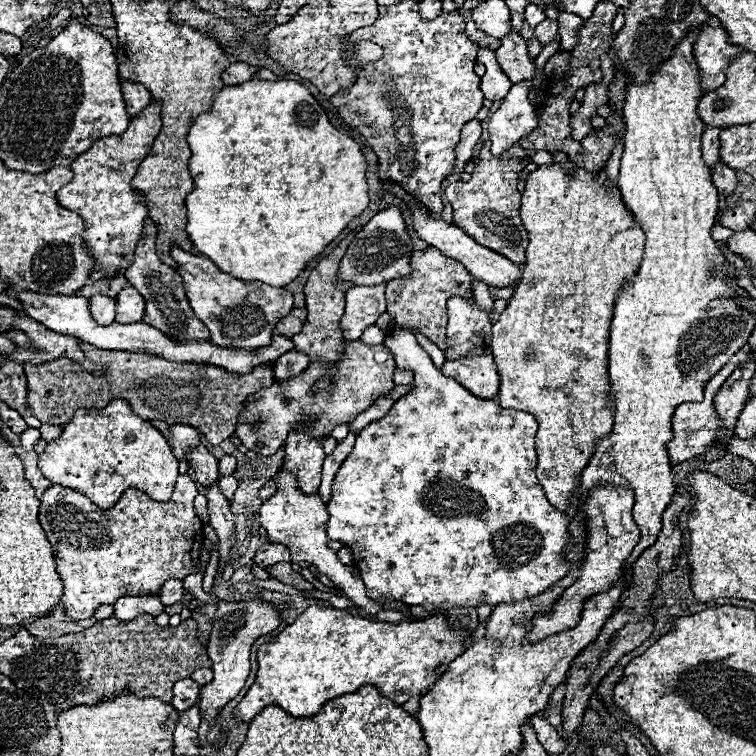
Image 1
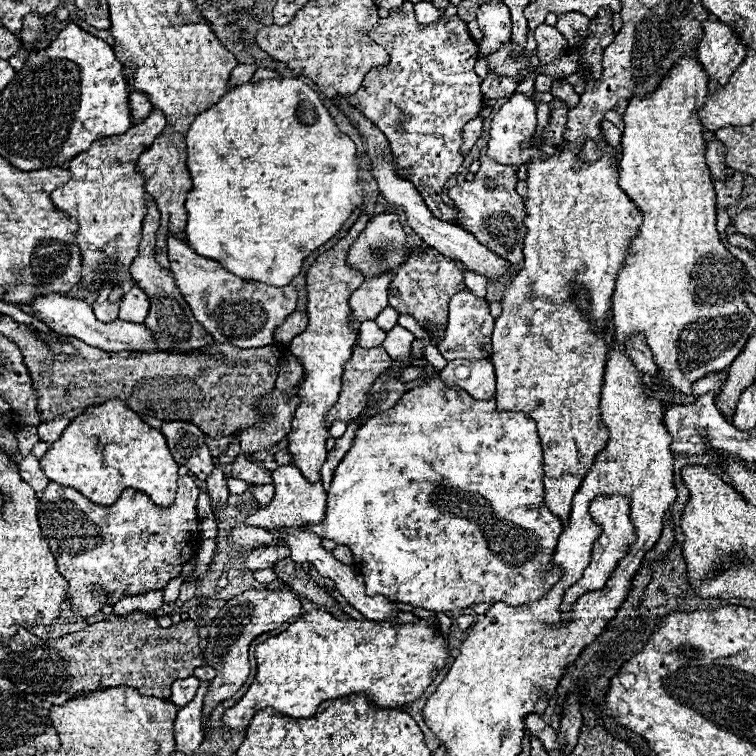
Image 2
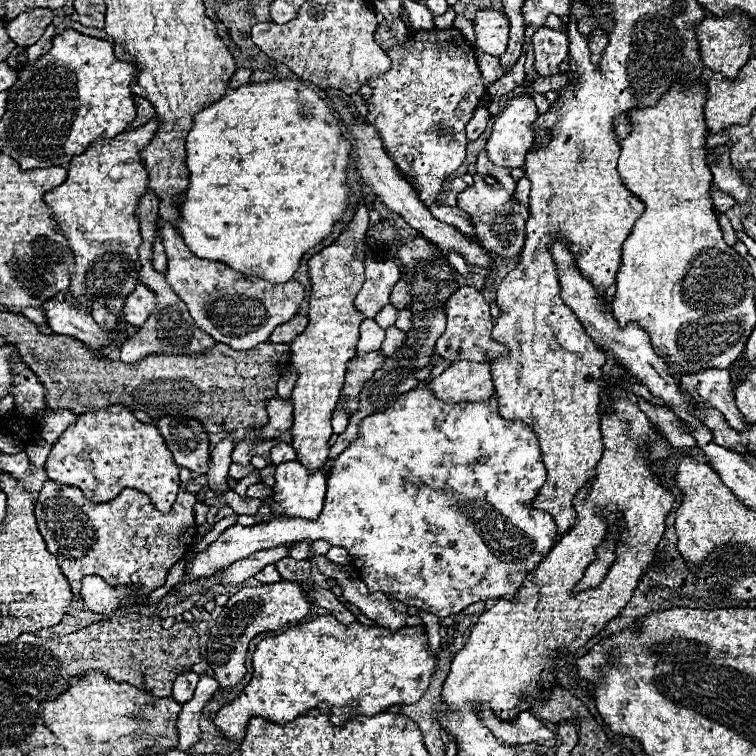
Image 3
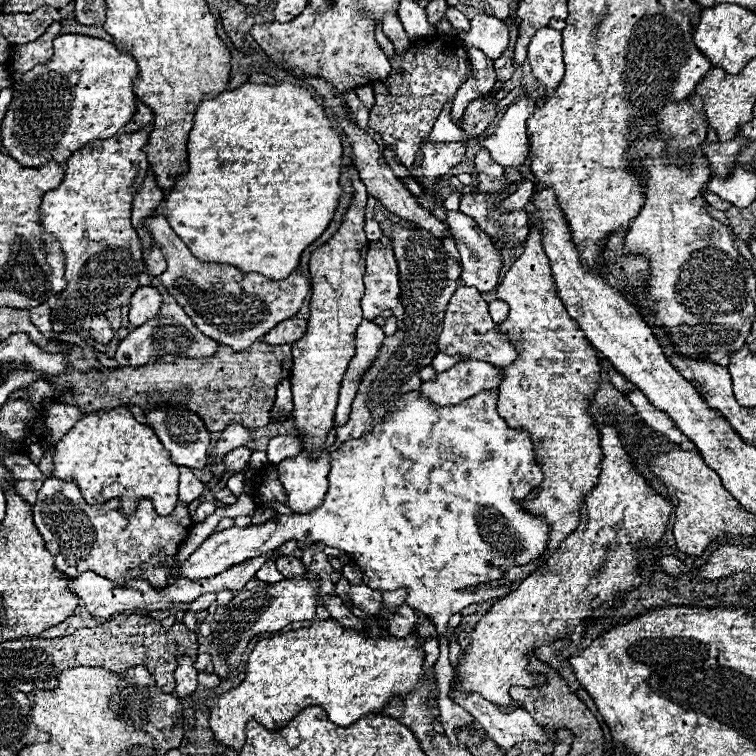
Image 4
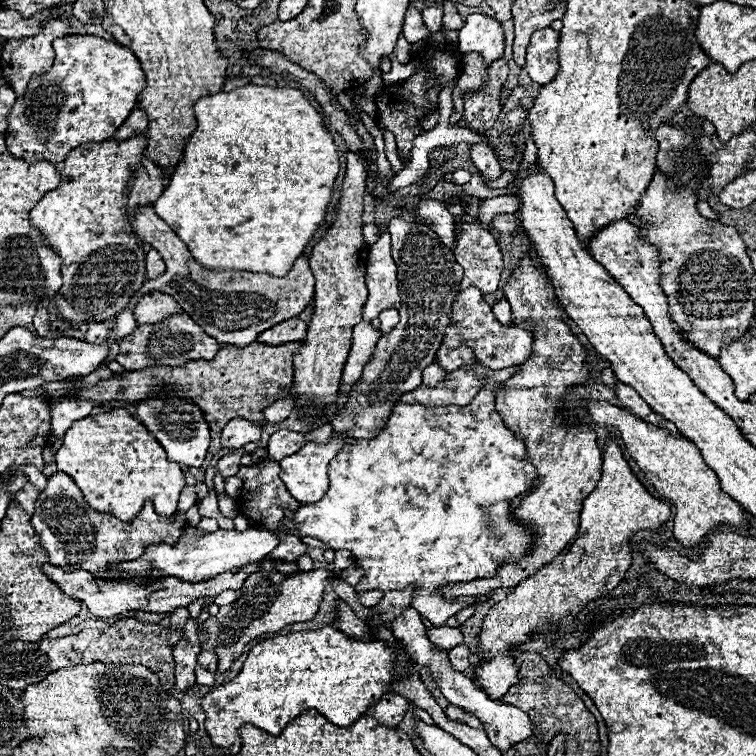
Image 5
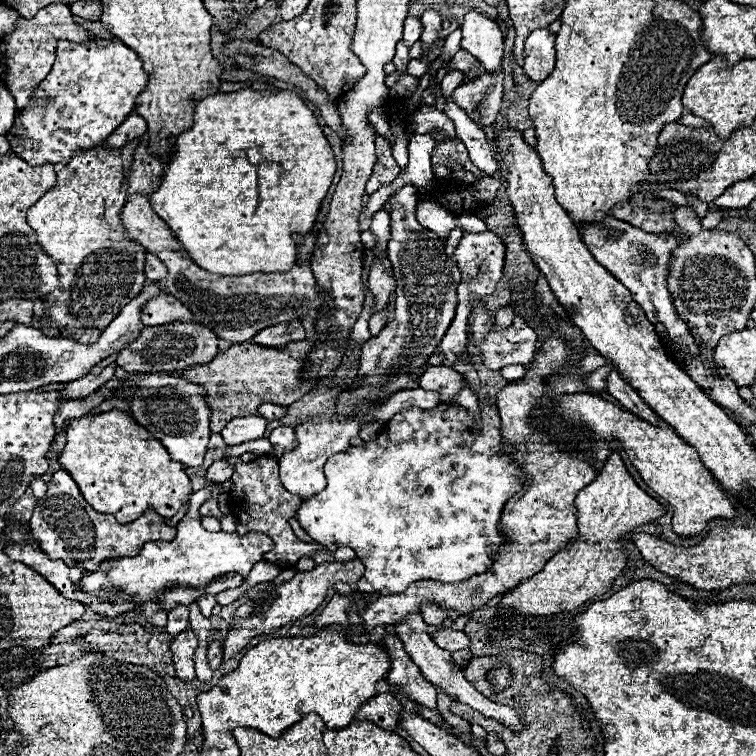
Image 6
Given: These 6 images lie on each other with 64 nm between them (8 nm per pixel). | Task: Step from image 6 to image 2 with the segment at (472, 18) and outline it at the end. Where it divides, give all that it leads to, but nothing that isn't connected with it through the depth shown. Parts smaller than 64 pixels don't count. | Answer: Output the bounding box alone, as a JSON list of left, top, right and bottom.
[476,2,510,56]

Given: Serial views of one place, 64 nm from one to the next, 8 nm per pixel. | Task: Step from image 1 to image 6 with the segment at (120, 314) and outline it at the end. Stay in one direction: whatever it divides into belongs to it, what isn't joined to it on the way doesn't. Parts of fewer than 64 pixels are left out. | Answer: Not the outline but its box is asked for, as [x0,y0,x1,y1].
[142,296,194,326]

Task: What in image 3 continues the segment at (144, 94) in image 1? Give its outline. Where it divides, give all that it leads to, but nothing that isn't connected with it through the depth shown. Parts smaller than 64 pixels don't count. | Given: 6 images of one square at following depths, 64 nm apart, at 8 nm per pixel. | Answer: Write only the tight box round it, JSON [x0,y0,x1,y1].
[128,96,156,130]

